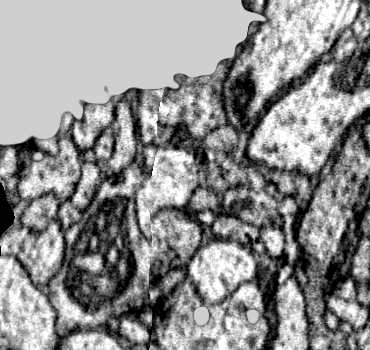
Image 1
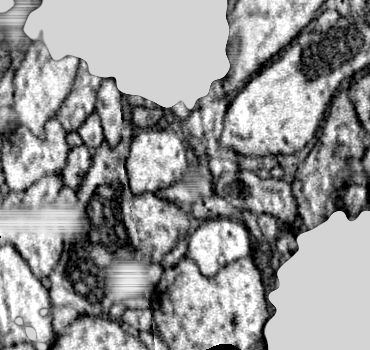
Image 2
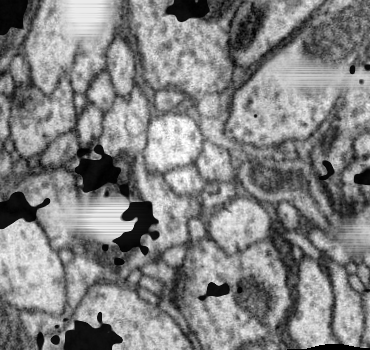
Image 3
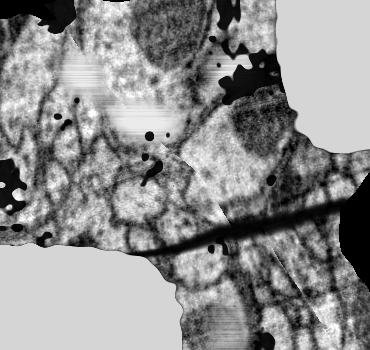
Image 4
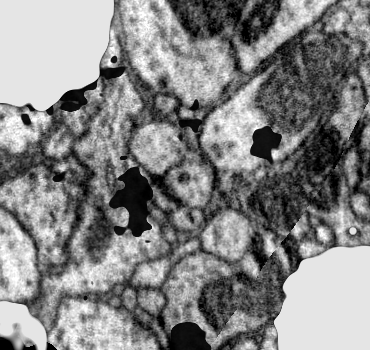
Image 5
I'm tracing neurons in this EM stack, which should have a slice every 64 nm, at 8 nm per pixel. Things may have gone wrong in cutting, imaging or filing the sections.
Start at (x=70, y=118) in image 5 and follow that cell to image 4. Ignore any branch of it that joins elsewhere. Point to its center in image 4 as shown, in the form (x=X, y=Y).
(x=57, y=182)

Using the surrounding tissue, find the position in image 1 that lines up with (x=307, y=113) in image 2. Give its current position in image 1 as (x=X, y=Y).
(x=324, y=137)

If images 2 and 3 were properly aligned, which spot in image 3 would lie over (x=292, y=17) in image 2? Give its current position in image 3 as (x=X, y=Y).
(x=305, y=0)

